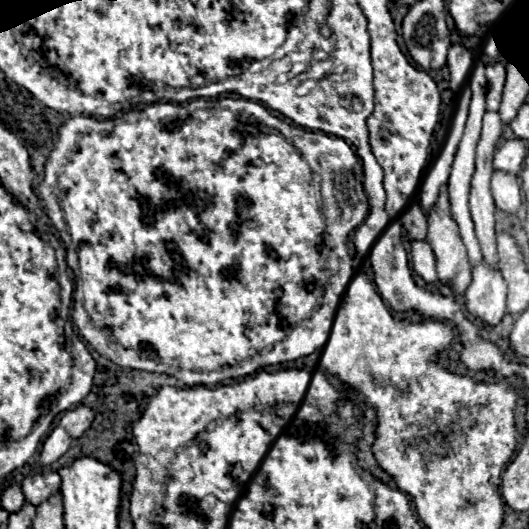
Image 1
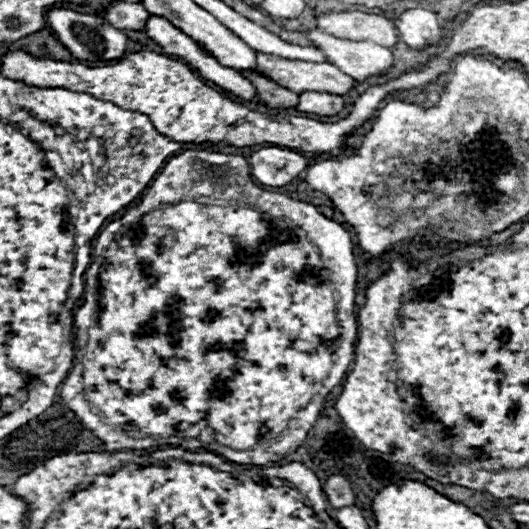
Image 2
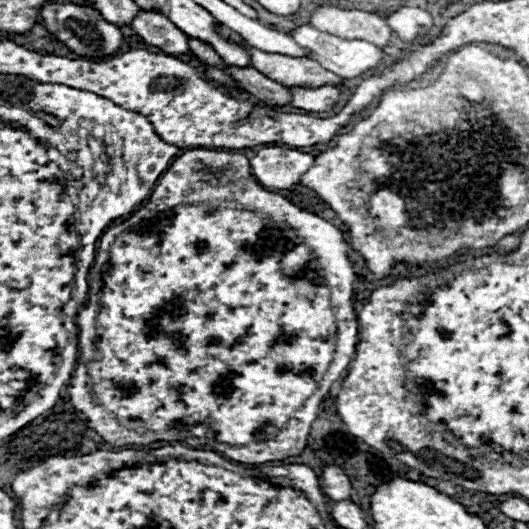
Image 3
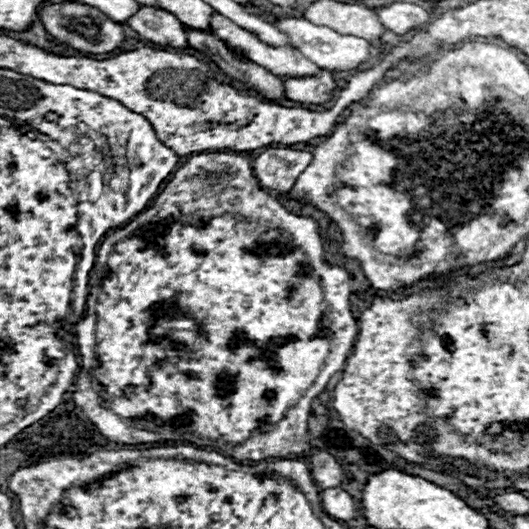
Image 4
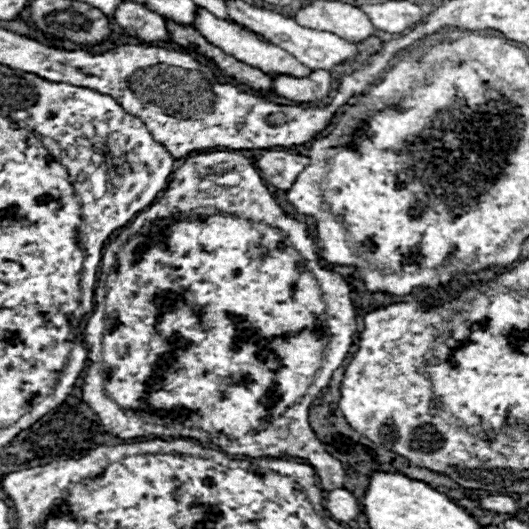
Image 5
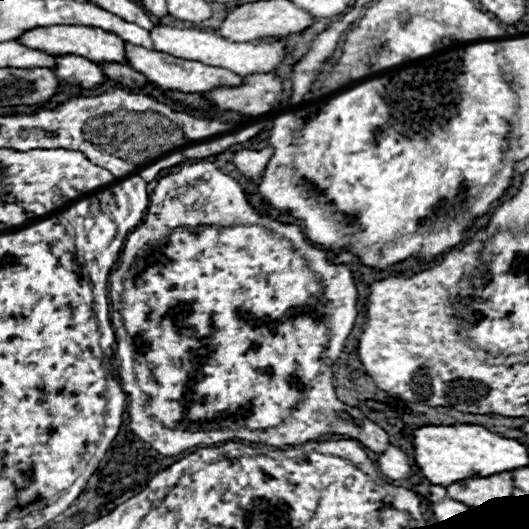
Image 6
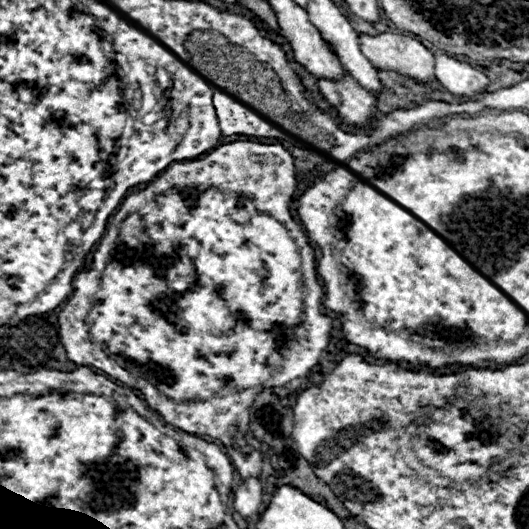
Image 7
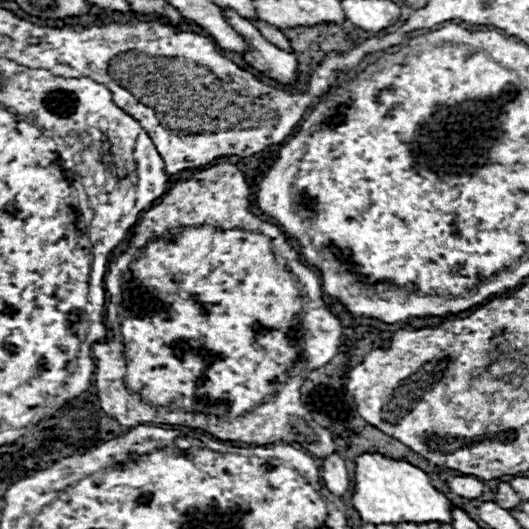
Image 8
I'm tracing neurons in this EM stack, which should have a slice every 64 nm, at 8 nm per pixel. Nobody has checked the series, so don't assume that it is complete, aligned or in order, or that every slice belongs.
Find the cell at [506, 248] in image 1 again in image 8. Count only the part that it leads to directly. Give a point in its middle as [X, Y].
[301, 9]

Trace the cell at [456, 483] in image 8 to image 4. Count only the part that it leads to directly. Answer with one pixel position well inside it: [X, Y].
[515, 503]

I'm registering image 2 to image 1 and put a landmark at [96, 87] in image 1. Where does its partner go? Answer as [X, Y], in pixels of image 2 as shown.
[36, 363]

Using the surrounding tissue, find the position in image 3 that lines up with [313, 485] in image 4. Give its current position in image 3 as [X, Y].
[318, 490]

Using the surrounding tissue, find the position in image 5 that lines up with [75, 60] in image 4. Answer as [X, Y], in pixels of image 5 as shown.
[70, 57]

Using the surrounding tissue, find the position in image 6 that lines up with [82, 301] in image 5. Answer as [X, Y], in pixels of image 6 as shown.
[99, 336]

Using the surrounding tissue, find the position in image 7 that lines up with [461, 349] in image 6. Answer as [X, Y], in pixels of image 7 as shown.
[378, 445]

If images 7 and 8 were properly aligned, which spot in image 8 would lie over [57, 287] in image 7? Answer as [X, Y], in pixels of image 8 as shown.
[79, 364]

